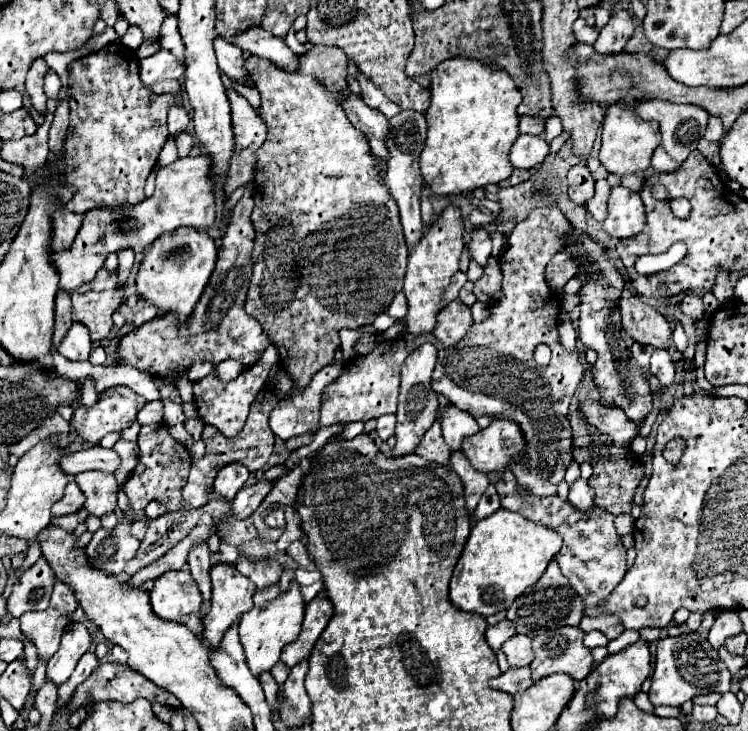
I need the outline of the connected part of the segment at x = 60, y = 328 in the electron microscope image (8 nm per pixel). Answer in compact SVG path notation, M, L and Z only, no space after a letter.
M58 290L56 294L56 328L54 328L54 346L62 342L66 332L72 326L72 304L70 294L64 290Z

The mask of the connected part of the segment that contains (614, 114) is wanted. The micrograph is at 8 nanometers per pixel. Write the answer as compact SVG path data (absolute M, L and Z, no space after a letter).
M622 102L608 106L606 118L602 124L602 148L600 148L600 162L602 166L618 176L644 172L650 166L650 158L660 144L660 130L656 122L642 120L634 106L626 106Z

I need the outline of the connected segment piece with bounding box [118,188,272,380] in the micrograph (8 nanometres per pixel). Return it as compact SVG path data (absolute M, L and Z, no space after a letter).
M246 188L240 202L234 206L230 224L226 226L226 234L222 238L222 246L218 250L216 268L192 310L188 320L176 320L176 316L168 314L162 318L154 318L152 322L140 326L136 332L124 336L118 346L120 362L136 366L154 378L176 380L186 374L194 360L210 360L212 364L220 364L228 358L240 360L246 366L256 364L262 352L272 344L264 334L262 326L244 312L248 280L252 276L252 248L254 248L254 228L250 222L250 212L254 208L252 190Z

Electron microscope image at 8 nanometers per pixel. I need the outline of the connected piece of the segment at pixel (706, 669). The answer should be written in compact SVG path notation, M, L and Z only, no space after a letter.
M680 634L680 636L668 636L664 640L658 640L652 688L648 692L650 702L654 706L664 704L664 706L680 708L684 702L692 700L694 696L710 694L710 692L720 692L720 694L730 692L730 682L732 682L732 674L728 672L728 668L724 668L724 662L718 660L718 654L712 648L712 644L702 636Z

